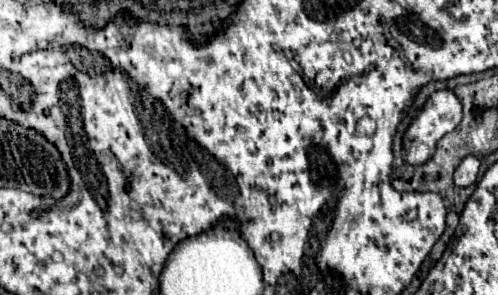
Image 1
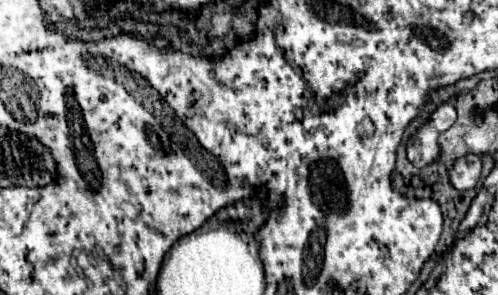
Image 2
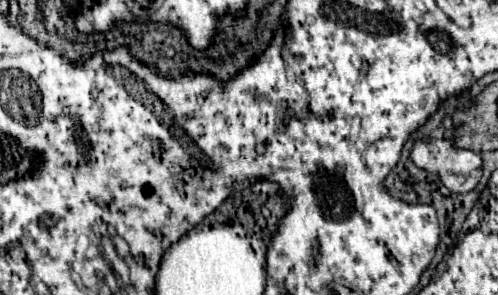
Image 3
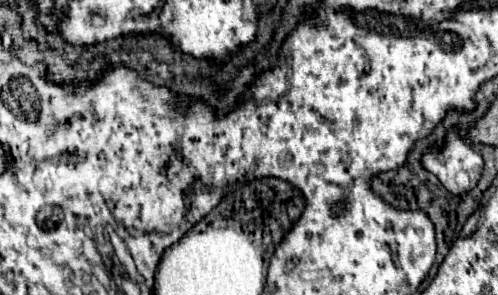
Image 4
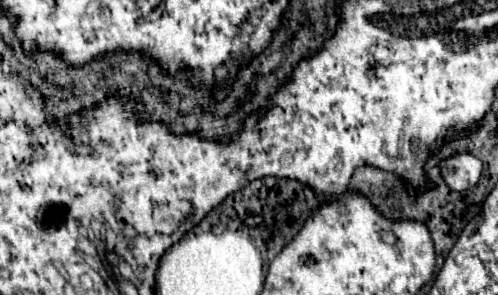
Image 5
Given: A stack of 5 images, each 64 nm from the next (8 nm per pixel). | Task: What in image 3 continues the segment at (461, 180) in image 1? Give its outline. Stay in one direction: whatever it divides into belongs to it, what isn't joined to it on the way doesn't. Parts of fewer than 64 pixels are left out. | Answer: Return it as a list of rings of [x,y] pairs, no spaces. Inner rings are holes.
[[[418,140],[412,148],[412,160],[418,168],[436,172],[444,186],[452,192],[468,192],[480,182],[482,176],[480,154],[456,148],[450,142],[452,140]]]

